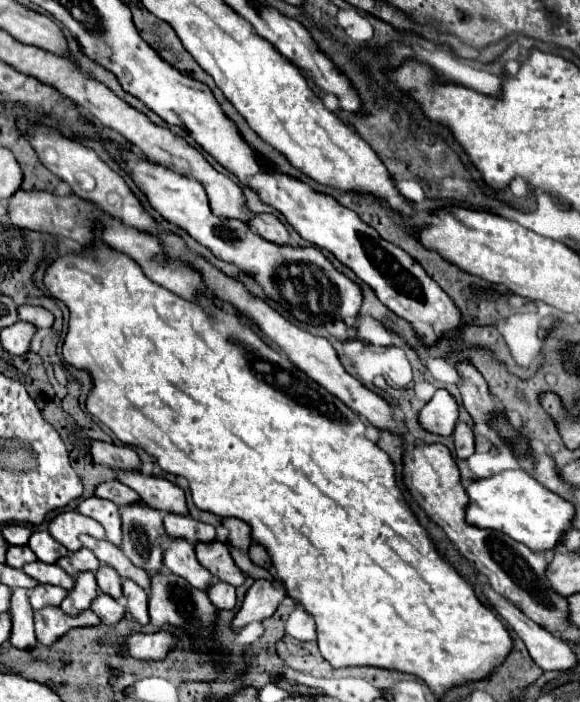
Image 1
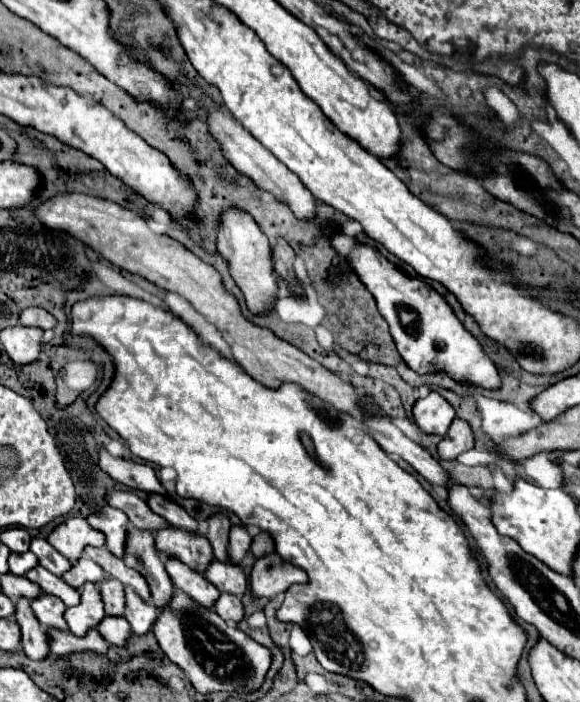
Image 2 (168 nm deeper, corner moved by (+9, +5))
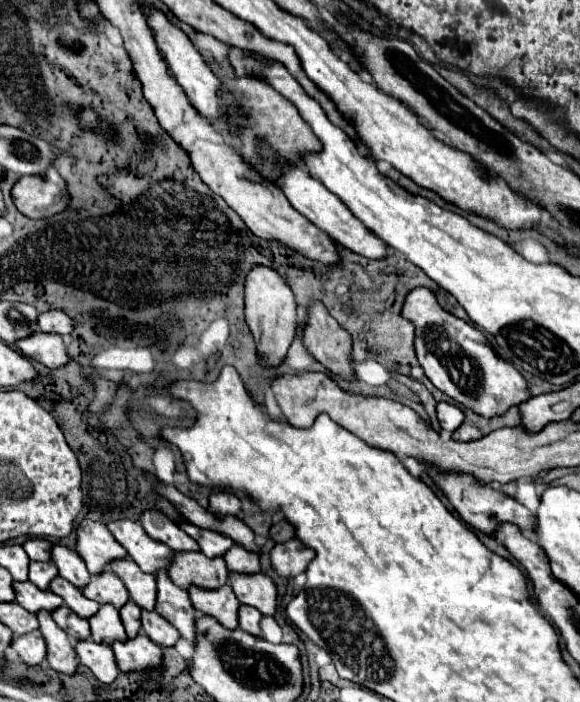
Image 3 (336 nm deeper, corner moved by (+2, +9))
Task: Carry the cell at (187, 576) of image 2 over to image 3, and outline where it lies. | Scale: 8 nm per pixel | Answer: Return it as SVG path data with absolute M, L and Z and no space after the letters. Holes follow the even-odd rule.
M223 585L217 591L203 591L203 587L189 587L189 597L197 611L217 617L223 627L229 629L237 627L239 601L229 585Z

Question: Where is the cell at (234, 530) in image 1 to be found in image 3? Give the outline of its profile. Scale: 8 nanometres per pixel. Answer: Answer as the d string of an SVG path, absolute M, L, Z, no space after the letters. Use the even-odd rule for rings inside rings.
M233 543L233 547L225 553L225 561L229 571L235 573L259 573L259 555L241 547L239 543Z

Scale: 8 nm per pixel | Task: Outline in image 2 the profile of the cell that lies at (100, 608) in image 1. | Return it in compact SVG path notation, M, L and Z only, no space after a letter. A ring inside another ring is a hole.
M106 617L100 625L98 625L100 635L114 647L126 647L128 639L132 637L132 629L130 623L122 617L122 619L110 619Z

